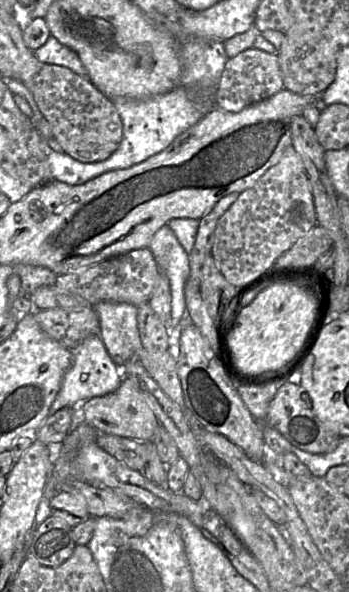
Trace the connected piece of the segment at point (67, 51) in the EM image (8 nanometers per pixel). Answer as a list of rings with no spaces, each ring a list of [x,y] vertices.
[[[52,34],[47,41],[34,51],[35,56],[44,63],[69,68],[76,74],[88,78],[88,72],[75,51],[63,45]]]

